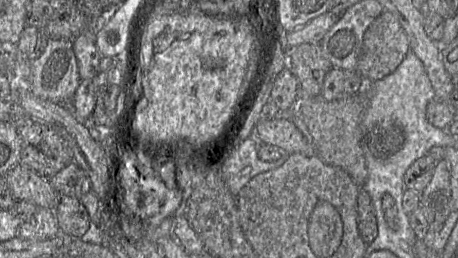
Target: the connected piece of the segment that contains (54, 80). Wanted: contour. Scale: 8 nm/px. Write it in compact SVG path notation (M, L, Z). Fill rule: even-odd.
M49 39L43 53L31 61L27 87L41 99L69 105L80 81L73 41Z

